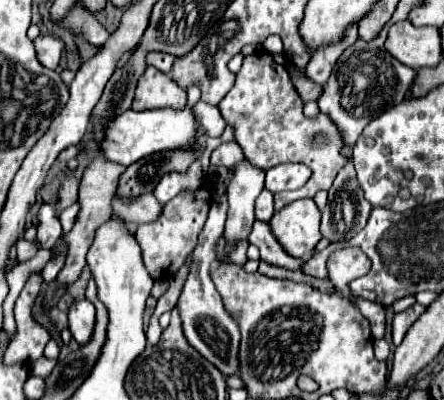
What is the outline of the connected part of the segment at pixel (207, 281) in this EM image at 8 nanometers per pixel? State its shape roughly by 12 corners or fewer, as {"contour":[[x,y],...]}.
{"contour":[[212,202],[178,298],[188,344],[238,372],[238,324],[210,278],[228,210]]}

